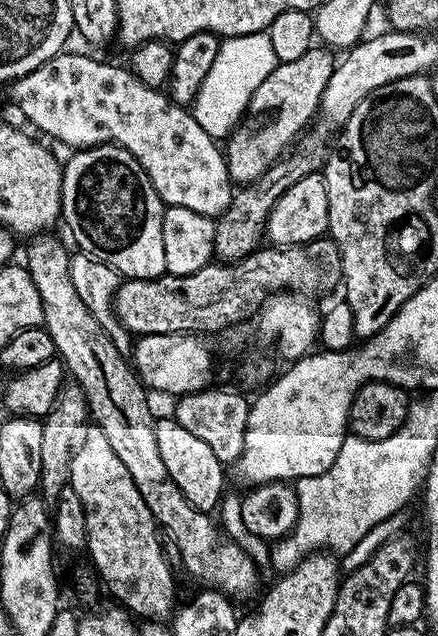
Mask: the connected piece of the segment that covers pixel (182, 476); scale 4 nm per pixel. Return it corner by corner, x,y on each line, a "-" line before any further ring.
176,418
158,419
156,425
155,438
159,442
159,455
163,458
164,475
169,476
168,483
178,487
191,506
205,513
212,513
213,507
221,500
221,491
225,488
226,469
219,462
219,458
215,458
211,446
207,446
203,438
195,438
191,430
179,426

